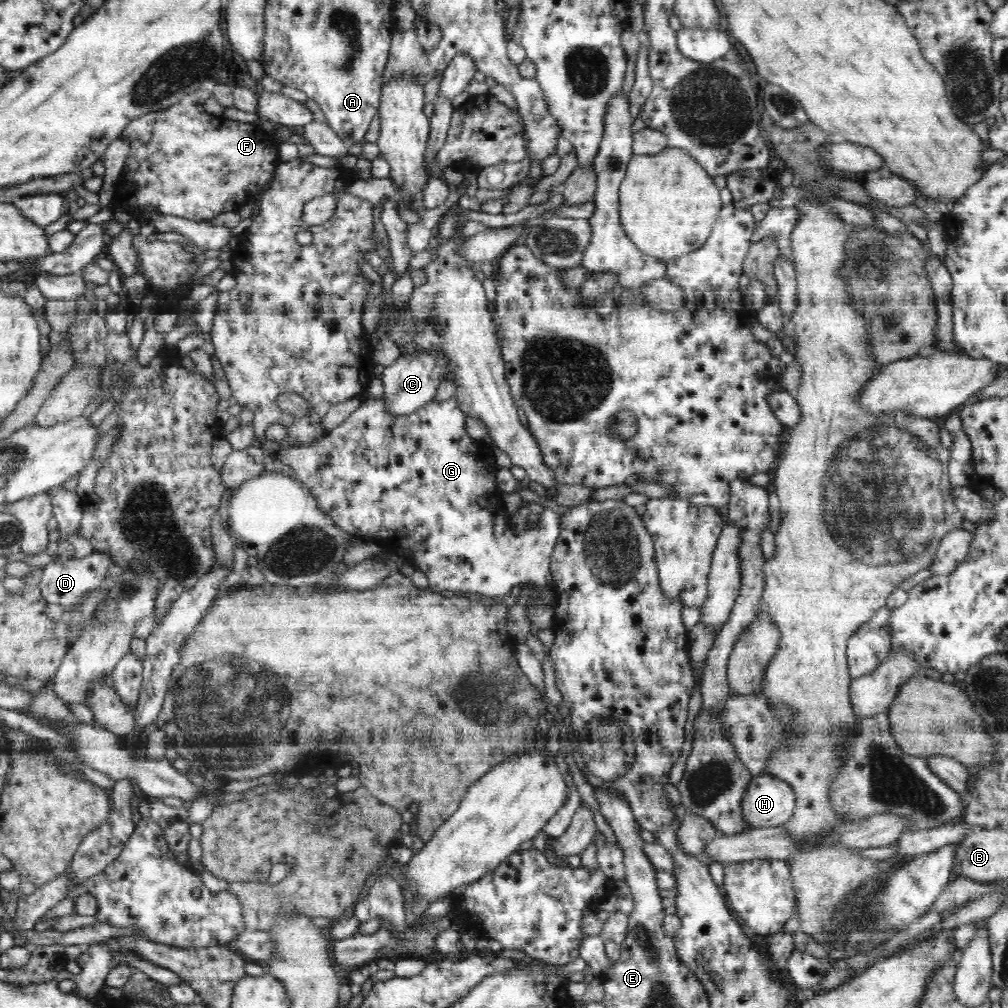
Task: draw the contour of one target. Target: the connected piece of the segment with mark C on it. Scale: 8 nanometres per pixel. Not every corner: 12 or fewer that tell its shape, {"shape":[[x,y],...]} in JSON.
{"shape":[[410,349],[380,375],[395,418],[435,398],[446,365]]}

